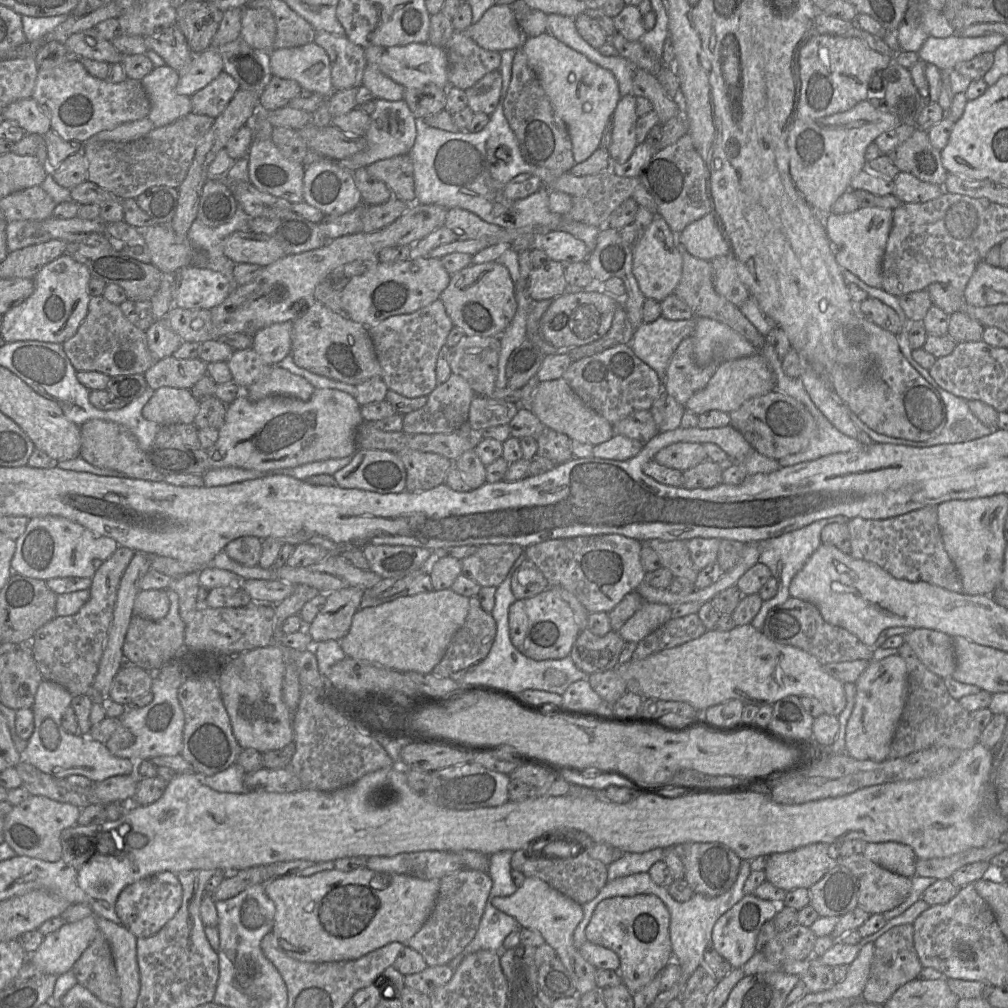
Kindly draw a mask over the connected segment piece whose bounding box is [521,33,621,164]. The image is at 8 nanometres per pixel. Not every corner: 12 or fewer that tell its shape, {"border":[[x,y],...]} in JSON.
{"border":[[548,33],[521,48],[567,126],[574,161],[600,148],[615,76]]}

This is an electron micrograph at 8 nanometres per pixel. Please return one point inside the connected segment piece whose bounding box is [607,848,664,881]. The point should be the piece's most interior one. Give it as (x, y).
(629, 863)

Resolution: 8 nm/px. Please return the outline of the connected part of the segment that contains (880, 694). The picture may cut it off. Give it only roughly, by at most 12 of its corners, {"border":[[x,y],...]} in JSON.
{"border":[[898,654],[855,686],[846,753],[881,762],[907,701]]}

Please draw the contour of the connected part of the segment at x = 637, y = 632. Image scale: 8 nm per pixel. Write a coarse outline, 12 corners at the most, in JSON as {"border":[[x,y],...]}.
{"border":[[644,602],[620,628],[638,643],[670,619],[671,606]]}

